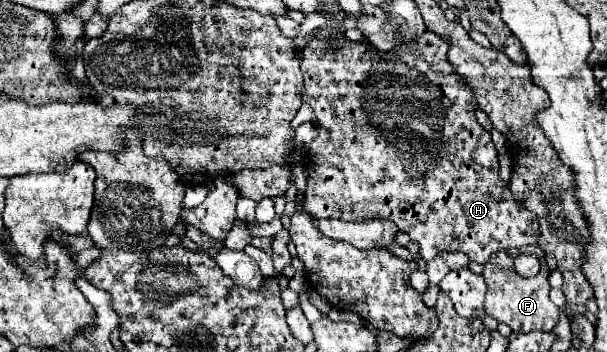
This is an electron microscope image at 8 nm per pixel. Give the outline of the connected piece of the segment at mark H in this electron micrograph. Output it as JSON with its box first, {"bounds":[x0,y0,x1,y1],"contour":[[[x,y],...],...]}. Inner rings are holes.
{"bounds":[297,30,539,264],"contour":[[[425,30],[419,38],[407,42],[399,42],[393,50],[381,52],[379,48],[375,48],[367,38],[361,42],[351,42],[351,40],[343,40],[339,44],[339,48],[331,48],[325,44],[309,44],[305,50],[297,52],[297,60],[301,64],[301,72],[303,72],[303,94],[301,94],[301,102],[309,104],[313,108],[313,120],[311,124],[317,130],[317,138],[309,144],[309,148],[305,150],[305,170],[307,170],[307,192],[305,192],[305,200],[303,200],[303,208],[307,214],[315,216],[315,218],[339,218],[345,222],[369,222],[375,218],[381,220],[389,220],[393,224],[397,224],[399,232],[409,234],[411,242],[415,242],[419,246],[419,256],[429,262],[431,258],[435,258],[437,254],[443,252],[463,252],[469,256],[469,260],[481,262],[485,264],[489,260],[489,256],[497,250],[503,248],[523,248],[529,244],[537,244],[539,238],[539,222],[535,218],[533,212],[529,212],[527,208],[523,208],[511,194],[509,188],[505,188],[505,184],[499,178],[499,162],[497,162],[497,150],[493,146],[491,134],[487,130],[481,128],[481,124],[475,118],[475,108],[477,108],[477,100],[473,98],[473,92],[469,90],[469,86],[465,86],[465,82],[455,74],[453,64],[447,58],[451,44],[449,38],[439,36],[431,30]]]}

